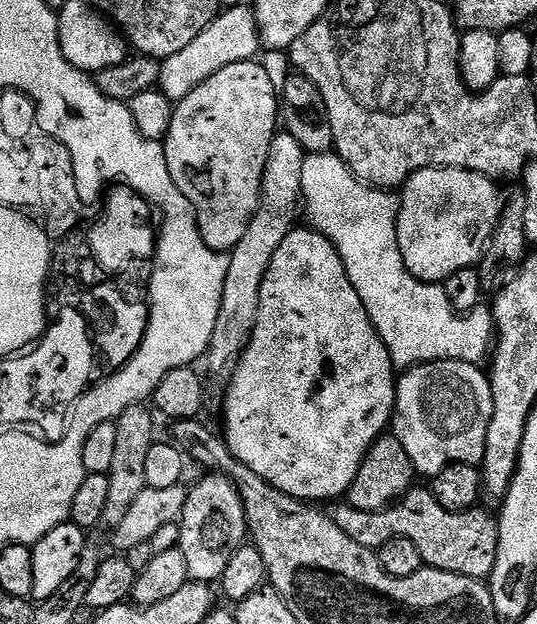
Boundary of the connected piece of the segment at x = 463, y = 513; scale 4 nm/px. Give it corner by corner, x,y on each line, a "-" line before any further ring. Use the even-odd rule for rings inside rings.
412,488
394,506
388,506
385,510
361,512
352,506
339,504
340,506
336,510
332,509
330,511
330,515
337,524
337,528
341,528
341,532
345,532
353,540
357,540
357,544
361,544
365,548
377,552
385,544
389,544
389,540
394,538
413,540
413,544
417,544
418,550
421,551
424,567
433,570
444,570
450,574
460,574
466,578
490,579
493,568
497,564
497,552
499,551
499,524
496,515
483,510
484,508
446,510
441,508
441,504
437,504
437,500
431,495
430,489
419,489

